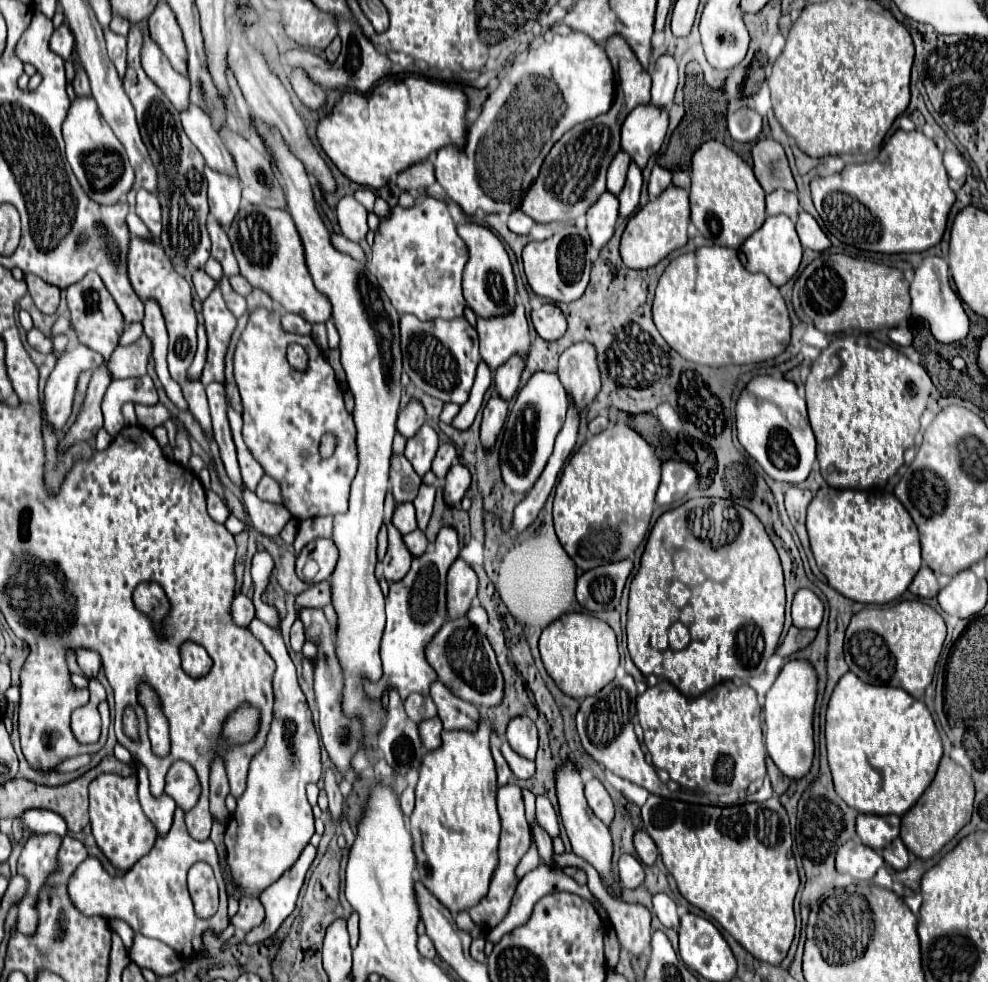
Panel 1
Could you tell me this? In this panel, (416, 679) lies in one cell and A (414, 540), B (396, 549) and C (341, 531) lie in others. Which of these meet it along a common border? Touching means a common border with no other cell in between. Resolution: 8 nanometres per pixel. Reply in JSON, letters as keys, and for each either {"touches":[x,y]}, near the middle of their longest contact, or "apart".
{"A":{"touches":[421,554]},"B":{"touches":[405,574]},"C":{"touches":[379,657]}}

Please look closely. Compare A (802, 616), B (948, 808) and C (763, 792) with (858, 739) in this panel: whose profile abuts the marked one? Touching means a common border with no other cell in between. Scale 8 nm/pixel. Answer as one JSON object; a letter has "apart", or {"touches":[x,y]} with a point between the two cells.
{"A":"apart","B":{"touches":[924,789]},"C":"apart"}

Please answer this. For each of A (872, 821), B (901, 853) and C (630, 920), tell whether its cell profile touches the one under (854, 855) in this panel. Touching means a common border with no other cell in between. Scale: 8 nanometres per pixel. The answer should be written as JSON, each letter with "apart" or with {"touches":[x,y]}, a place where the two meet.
{"A":{"touches":[868,846]},"B":{"touches":[882,857]},"C":"apart"}

